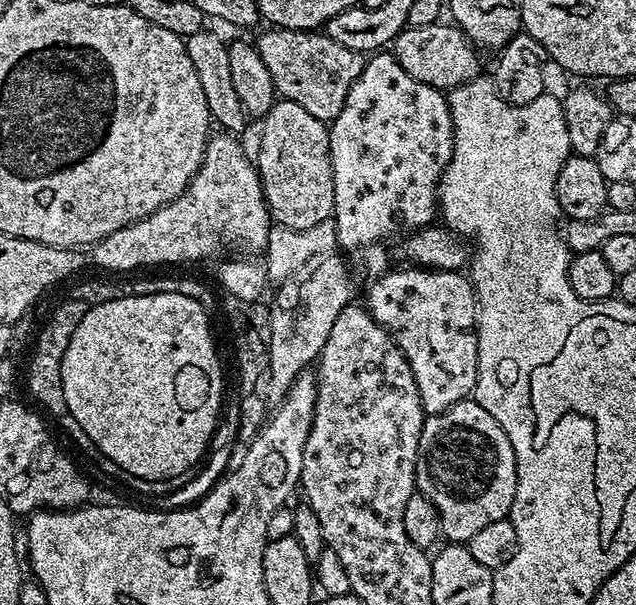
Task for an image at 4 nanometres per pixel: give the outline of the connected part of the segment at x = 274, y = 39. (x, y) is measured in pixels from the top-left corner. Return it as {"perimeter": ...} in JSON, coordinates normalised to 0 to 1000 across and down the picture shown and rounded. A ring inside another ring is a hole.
{"perimeter":[[[420,46],[407,64],[399,64],[398,74],[410,99],[417,99],[417,112],[423,112],[434,157],[473,172],[486,192],[498,192],[498,198],[516,205],[525,202],[546,174],[552,142],[568,126],[574,101],[572,91],[530,73],[513,53]]]}

